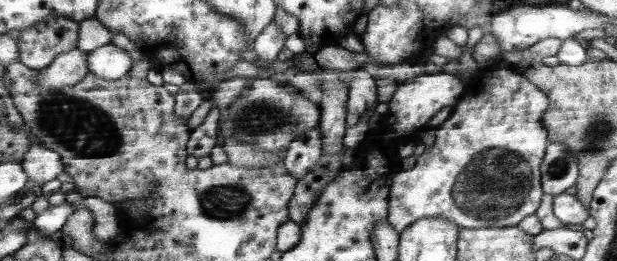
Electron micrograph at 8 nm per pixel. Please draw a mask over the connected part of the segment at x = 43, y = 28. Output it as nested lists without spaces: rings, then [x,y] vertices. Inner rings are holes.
[[[48,17],[19,33],[18,61],[37,71],[48,67],[57,54],[77,47],[78,22],[66,17]]]

